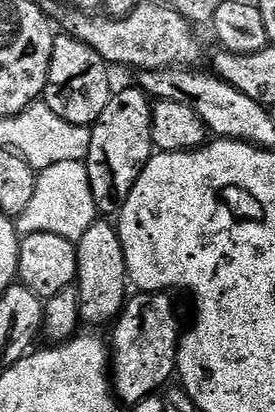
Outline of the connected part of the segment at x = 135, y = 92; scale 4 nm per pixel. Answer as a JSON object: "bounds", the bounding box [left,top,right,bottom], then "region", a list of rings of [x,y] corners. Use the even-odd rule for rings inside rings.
{"bounds":[85,84,156,216],"region":[[[131,84],[128,90],[116,89],[109,104],[105,104],[105,112],[101,112],[101,116],[91,127],[85,163],[93,200],[100,215],[115,216],[125,208],[125,200],[129,200],[129,192],[133,192],[137,176],[141,176],[145,164],[156,153],[152,105],[152,99],[138,85]]]}

